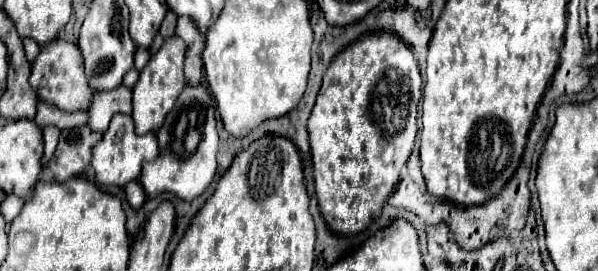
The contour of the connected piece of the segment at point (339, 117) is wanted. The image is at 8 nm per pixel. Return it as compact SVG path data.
M392 31L362 35L344 47L324 73L314 109L308 117L310 153L314 167L316 197L328 229L336 235L350 235L366 229L382 211L384 201L394 191L400 171L406 167L416 137L418 101L422 79L412 49Z

